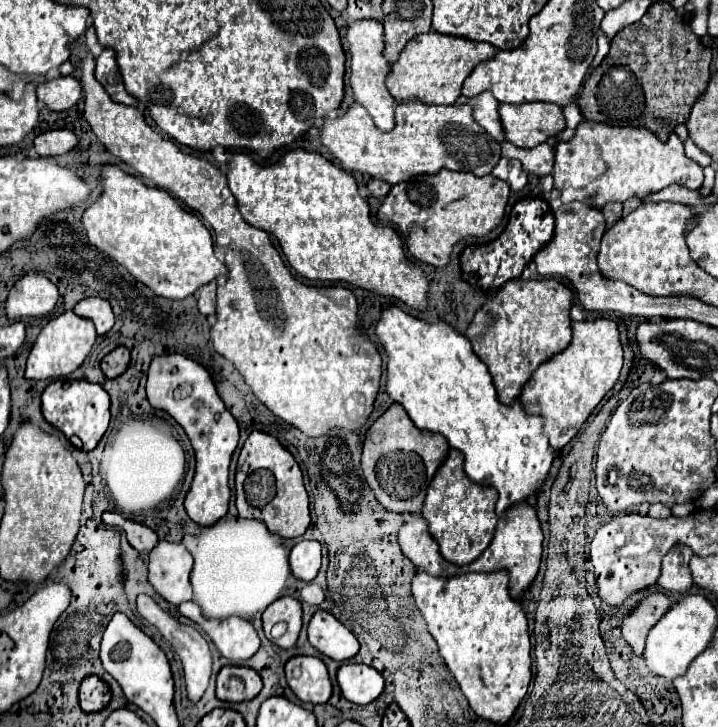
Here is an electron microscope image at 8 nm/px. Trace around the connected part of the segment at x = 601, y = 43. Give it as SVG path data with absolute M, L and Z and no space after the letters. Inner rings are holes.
M601 29L597 31L597 36L598 50L592 62L592 68L596 68L596 66L598 66L602 62L606 54L609 52L610 48L610 41L606 38Z

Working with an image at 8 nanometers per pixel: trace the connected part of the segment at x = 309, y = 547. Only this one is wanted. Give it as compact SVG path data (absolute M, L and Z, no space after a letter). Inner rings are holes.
M302 540L290 552L290 570L298 580L310 582L320 570L320 542Z

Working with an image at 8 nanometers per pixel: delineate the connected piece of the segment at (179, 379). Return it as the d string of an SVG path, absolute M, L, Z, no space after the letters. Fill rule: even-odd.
M164 354L152 360L146 392L152 408L168 412L186 430L196 452L196 474L184 500L188 516L200 526L216 524L222 516L226 516L230 502L228 466L232 452L238 446L238 424L234 416L220 400L206 368L182 354Z

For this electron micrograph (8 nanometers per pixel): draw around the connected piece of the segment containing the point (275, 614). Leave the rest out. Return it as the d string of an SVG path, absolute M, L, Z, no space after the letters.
M284 596L284 598L278 598L276 602L272 602L272 606L268 606L268 610L264 610L262 614L262 622L264 622L264 632L268 638L270 636L270 628L276 624L276 622L286 622L288 624L288 630L282 638L272 638L272 642L278 646L278 648L292 648L298 640L298 634L302 630L302 608L300 608L300 602L296 598L290 598L290 596Z

